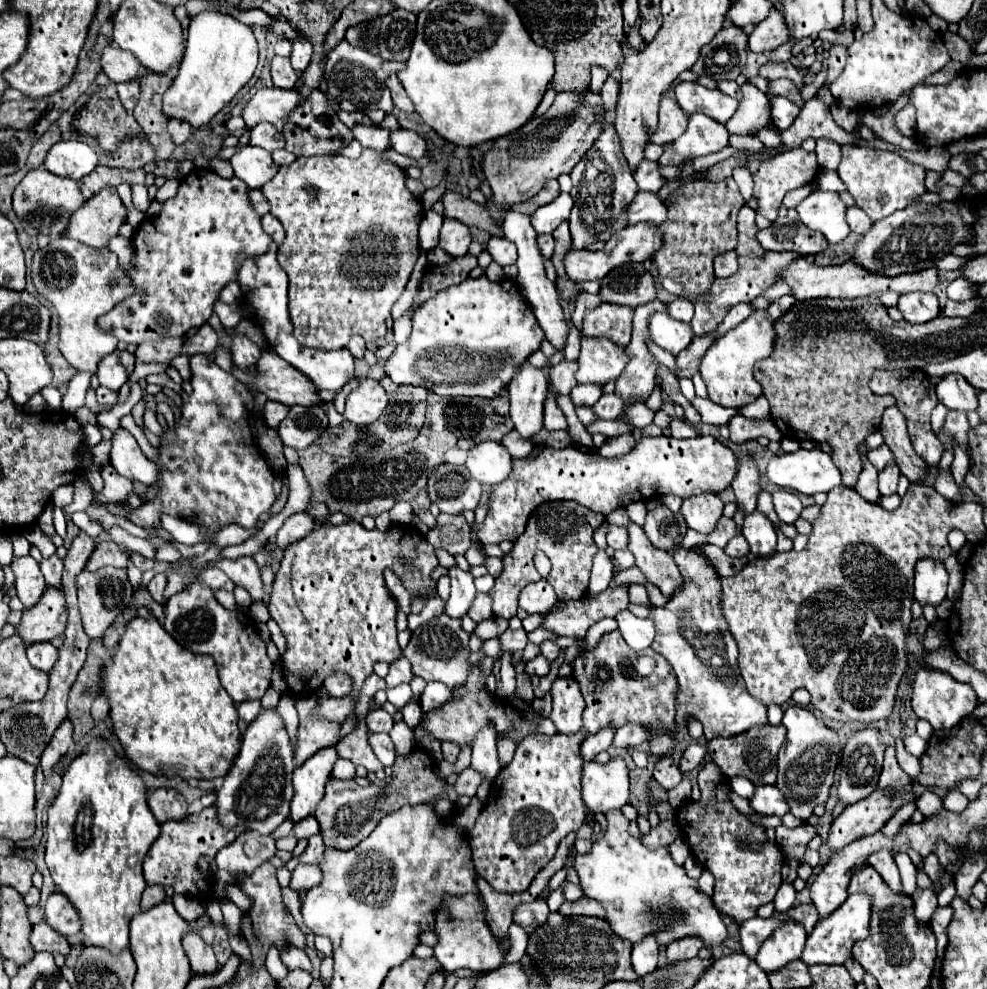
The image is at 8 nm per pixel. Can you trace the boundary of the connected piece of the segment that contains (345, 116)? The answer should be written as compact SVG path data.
M340 110L338 112L338 118L350 129L352 129L356 124L368 124L373 125L370 118L362 113L347 112Z

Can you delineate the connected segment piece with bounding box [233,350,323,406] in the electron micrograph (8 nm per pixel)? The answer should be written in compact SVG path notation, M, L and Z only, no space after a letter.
M273 350L263 352L257 368L257 376L243 374L239 368L235 368L233 374L243 384L253 384L255 388L259 388L259 392L263 392L269 400L277 400L287 406L323 404L313 382L305 374L299 374L299 370L291 368L289 362L279 358Z

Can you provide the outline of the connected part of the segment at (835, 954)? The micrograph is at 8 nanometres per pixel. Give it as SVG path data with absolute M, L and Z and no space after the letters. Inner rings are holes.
M853 894L849 896L835 912L831 912L827 918L819 918L813 932L807 936L807 944L803 950L803 962L809 966L813 964L843 964L851 958L851 946L867 938L869 934L869 916L871 916L871 900L867 894Z

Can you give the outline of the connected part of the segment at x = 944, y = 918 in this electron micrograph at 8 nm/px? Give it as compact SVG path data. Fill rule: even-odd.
M937 906L933 918L931 918L931 928L935 930L937 934L937 956L941 958L943 952L945 952L945 946L947 946L947 926L953 918L952 908L943 908L943 906Z

